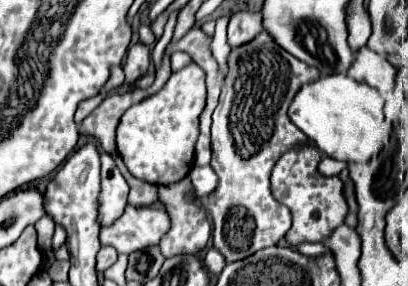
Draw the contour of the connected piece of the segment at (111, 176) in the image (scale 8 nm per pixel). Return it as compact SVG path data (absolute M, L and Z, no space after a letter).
M110 154L100 156L100 196L98 196L98 224L110 226L126 208L128 184L120 170L116 168Z

